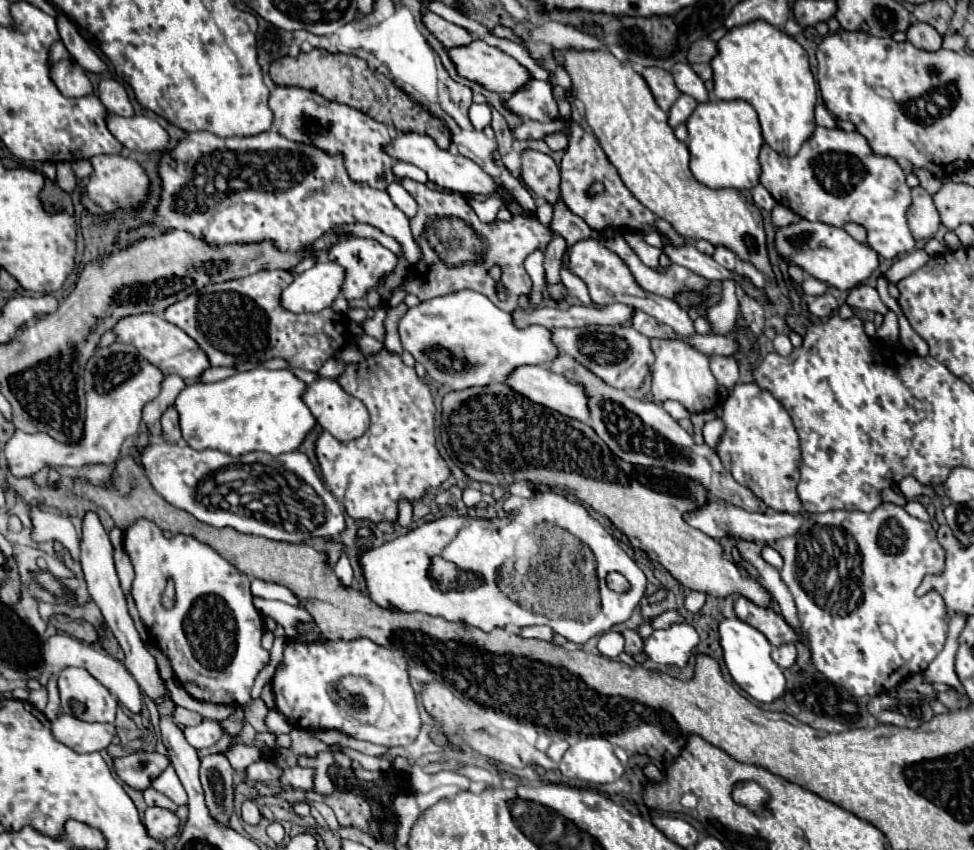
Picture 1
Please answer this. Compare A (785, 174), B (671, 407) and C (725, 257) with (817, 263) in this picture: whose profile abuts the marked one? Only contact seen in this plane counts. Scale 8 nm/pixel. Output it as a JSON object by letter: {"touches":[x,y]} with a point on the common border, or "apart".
{"A":{"touches":[823,222]},"B":"apart","C":"apart"}

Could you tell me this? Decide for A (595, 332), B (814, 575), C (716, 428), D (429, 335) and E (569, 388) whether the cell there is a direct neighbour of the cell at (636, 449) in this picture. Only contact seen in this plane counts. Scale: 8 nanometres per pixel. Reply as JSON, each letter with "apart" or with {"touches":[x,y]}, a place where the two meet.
{"A":{"touches":[594,373]},"B":{"touches":[737,506]},"C":{"touches":[708,445]},"D":{"touches":[555,358]},"E":{"touches":[577,383]}}

